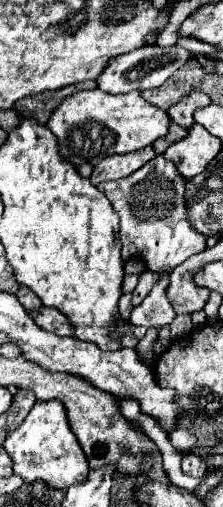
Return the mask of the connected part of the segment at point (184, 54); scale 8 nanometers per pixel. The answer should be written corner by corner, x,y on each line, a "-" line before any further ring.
173,45
173,47
139,47
137,51
125,53
125,55
117,55
117,59
113,59
113,63
109,63
109,67
105,67
105,71
97,77
97,87
105,93
127,93
127,91
145,91
145,89
155,89
161,87
177,67
183,67
187,61
191,59
191,53

